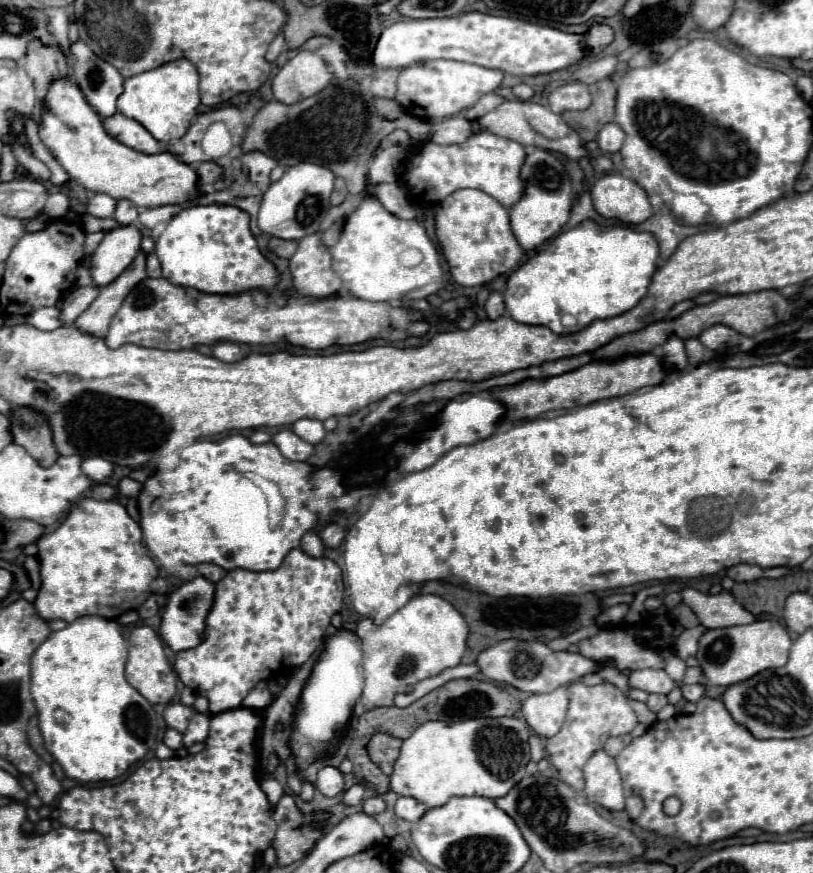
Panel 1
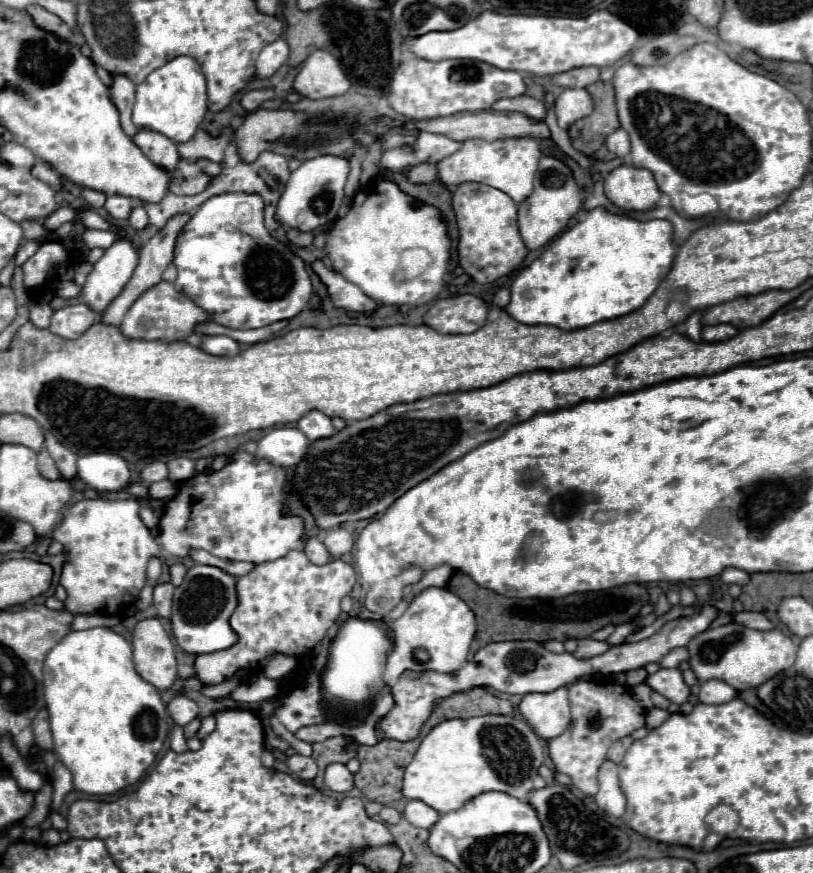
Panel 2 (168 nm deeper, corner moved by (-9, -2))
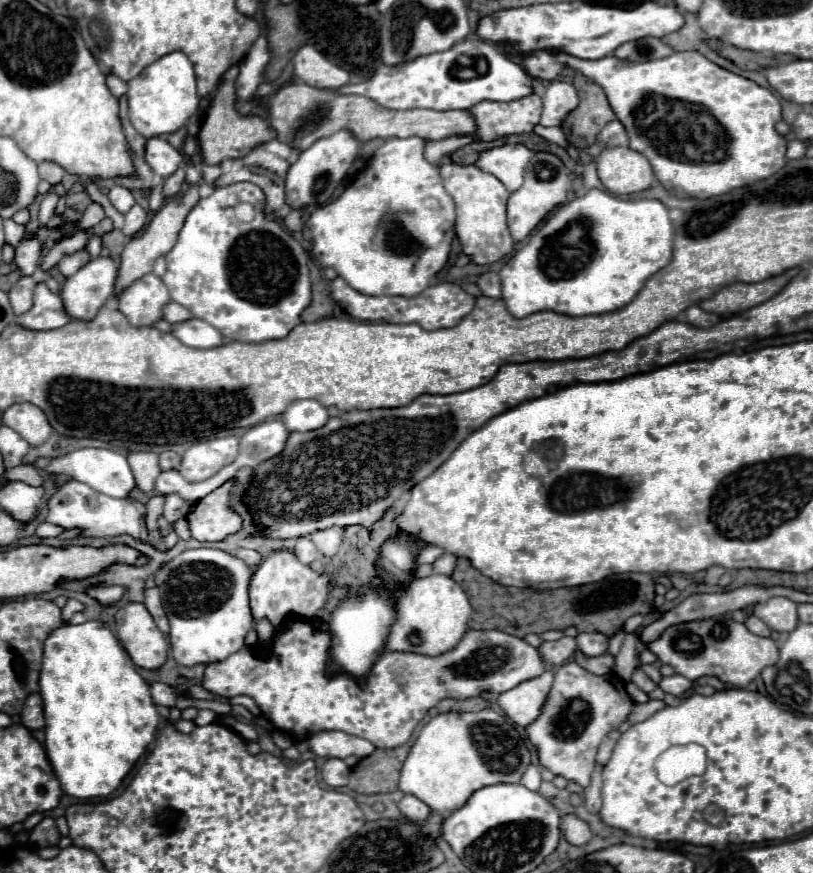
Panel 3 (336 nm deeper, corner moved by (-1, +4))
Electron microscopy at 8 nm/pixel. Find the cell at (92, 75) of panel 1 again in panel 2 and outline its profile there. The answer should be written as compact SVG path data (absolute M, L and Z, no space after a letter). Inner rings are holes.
M114 75L114 85L110 87L110 97L114 101L114 105L120 111L120 123L126 135L134 137L136 135L136 127L132 123L132 105L134 105L134 91L136 85L130 83L130 79L126 79L124 75Z

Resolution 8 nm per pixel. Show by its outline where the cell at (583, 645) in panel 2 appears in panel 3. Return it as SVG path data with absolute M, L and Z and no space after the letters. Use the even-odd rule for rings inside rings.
M562 637L558 641L542 643L538 651L546 659L548 665L562 665L564 661L570 661L574 657L574 653L578 651L578 645L574 637Z

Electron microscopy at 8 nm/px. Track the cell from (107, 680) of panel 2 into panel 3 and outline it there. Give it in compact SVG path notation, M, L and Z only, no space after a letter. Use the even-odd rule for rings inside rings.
M86 621L82 625L64 623L50 633L44 641L40 695L46 719L44 749L62 791L72 797L90 799L113 793L130 773L138 757L154 741L158 711L150 697L150 685L140 677L136 665L130 661L114 633L100 621Z

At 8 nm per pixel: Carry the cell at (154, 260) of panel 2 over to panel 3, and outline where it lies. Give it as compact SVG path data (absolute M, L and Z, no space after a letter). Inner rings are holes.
M190 187L182 197L176 197L172 201L168 201L166 205L162 205L162 209L152 217L152 221L148 223L148 227L144 229L142 235L136 235L132 237L132 241L124 247L124 253L122 253L122 261L120 261L120 271L118 271L118 279L116 279L116 293L114 295L120 295L122 289L130 287L134 281L138 281L138 277L144 277L146 273L152 271L152 265L158 257L166 255L174 243L176 243L176 237L178 237L178 231L182 229L182 223L184 223L184 217L188 215L188 211L198 203L200 195L198 195L198 187Z

